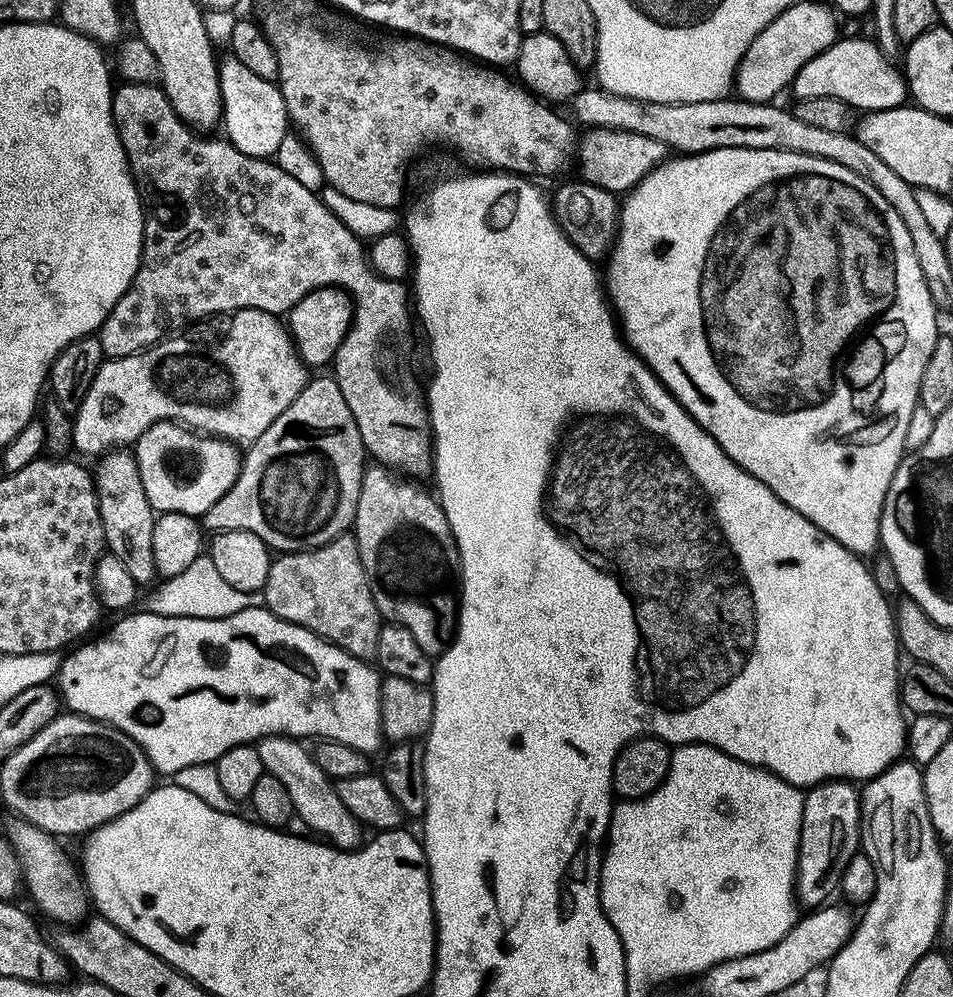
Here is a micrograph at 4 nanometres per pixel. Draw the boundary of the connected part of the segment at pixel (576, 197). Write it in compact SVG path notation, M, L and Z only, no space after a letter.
M579 182L564 184L556 193L551 193L552 215L560 224L571 244L593 262L600 262L612 251L620 222L620 205L617 193L608 192L598 184Z

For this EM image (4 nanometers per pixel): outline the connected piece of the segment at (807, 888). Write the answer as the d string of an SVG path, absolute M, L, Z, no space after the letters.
M825 780L823 784L817 784L804 792L804 805L802 806L802 826L800 827L800 841L798 842L798 850L796 851L796 883L794 885L794 896L801 905L805 904L805 909L815 910L825 903L824 900L833 891L839 889L840 879L846 870L846 866L852 860L857 859L858 853L861 851L860 846L860 792L855 783L847 780Z

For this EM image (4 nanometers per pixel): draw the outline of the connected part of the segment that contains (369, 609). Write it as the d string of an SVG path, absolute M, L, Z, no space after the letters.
M345 534L320 548L277 555L262 589L269 612L337 644L354 658L376 660L382 617L362 564L355 535Z

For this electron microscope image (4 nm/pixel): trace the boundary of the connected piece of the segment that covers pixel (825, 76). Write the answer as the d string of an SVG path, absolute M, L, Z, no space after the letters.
M840 38L829 48L822 50L822 54L810 58L810 62L806 62L806 66L802 66L802 70L798 70L798 74L792 79L790 92L793 92L793 97L796 100L810 99L815 96L836 98L847 104L849 109L861 108L859 111L864 114L901 107L908 96L906 77L897 65L896 68L892 65L893 61L885 56L879 44L871 39L868 40L844 40L844 38Z

